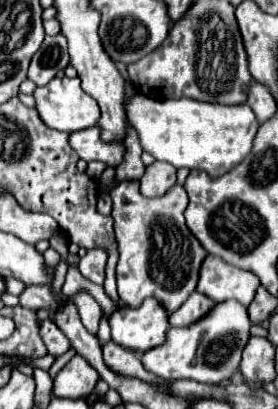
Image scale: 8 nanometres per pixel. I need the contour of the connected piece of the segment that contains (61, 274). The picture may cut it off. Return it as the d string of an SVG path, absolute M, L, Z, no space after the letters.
M61 261L55 268L54 279L51 285L52 291L55 295L61 293L67 270L68 264L65 261Z

